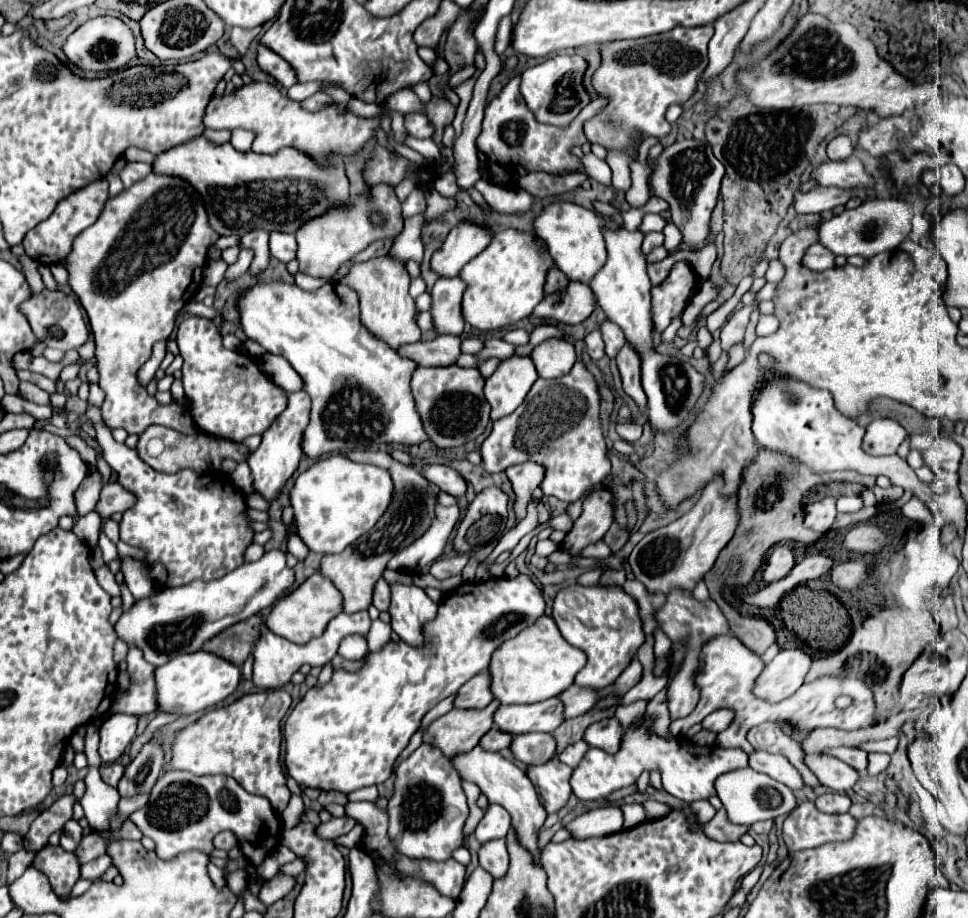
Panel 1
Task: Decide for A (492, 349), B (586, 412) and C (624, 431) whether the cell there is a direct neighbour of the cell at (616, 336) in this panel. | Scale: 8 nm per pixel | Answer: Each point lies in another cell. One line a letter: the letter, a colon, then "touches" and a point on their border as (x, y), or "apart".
A: apart
B: apart
C: apart

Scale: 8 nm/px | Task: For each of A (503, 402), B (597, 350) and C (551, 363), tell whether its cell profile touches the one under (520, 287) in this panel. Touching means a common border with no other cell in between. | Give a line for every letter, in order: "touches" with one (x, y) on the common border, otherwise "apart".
A: apart
B: apart
C: apart

